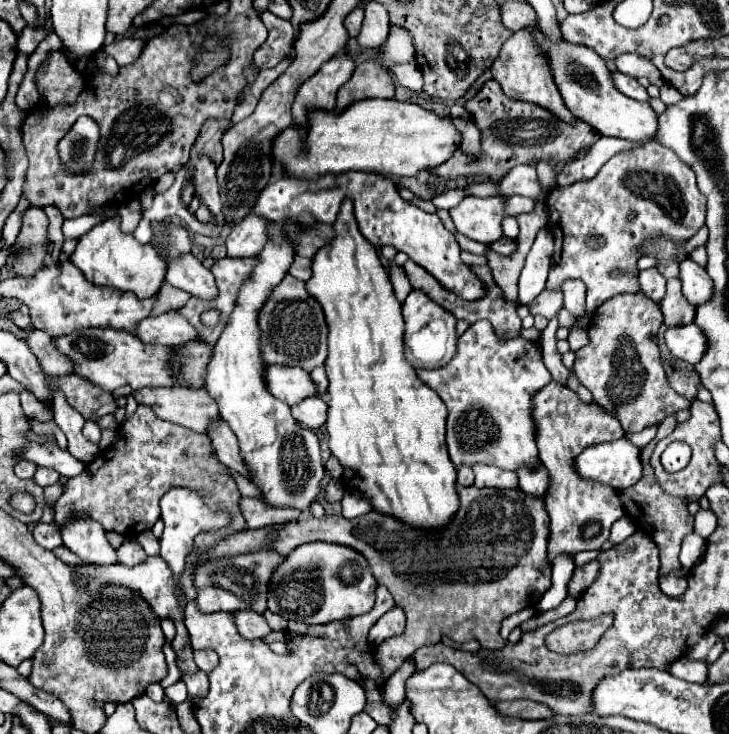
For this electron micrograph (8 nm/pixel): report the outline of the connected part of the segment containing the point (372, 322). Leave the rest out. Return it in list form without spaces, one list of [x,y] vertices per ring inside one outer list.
[[[343,201],[341,211],[337,215],[335,221],[335,239],[331,243],[327,243],[319,255],[315,255],[313,259],[313,277],[307,281],[307,291],[323,305],[325,317],[327,317],[327,325],[329,325],[329,355],[325,361],[327,367],[327,375],[329,375],[329,419],[327,419],[327,433],[329,433],[329,449],[331,455],[335,455],[339,459],[339,463],[343,465],[343,483],[345,487],[355,487],[357,491],[363,491],[369,497],[371,509],[377,513],[385,513],[395,517],[401,523],[407,523],[415,529],[423,529],[423,531],[441,531],[443,527],[447,527],[447,523],[453,519],[453,515],[459,511],[459,495],[457,495],[457,469],[449,459],[447,453],[447,445],[445,445],[445,419],[447,419],[447,407],[443,405],[443,401],[439,401],[439,395],[429,387],[423,385],[423,381],[419,381],[415,369],[411,369],[411,365],[407,365],[405,357],[403,357],[403,317],[401,317],[401,305],[397,301],[397,297],[393,295],[393,287],[391,281],[387,277],[387,271],[383,269],[375,247],[363,239],[363,235],[357,229],[355,217],[353,217],[353,205],[351,201]]]

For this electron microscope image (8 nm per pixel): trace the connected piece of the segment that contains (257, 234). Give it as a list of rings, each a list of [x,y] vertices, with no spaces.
[[[247,215],[243,223],[235,225],[227,237],[227,253],[229,257],[249,257],[257,255],[267,241],[267,225],[269,221],[259,215]]]

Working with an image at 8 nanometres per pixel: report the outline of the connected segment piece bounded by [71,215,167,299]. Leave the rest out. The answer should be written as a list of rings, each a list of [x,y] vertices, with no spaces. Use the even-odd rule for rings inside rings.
[[[109,217],[95,225],[89,233],[79,237],[79,243],[71,255],[73,265],[83,271],[83,277],[93,285],[115,287],[119,291],[131,291],[137,299],[151,297],[159,291],[167,265],[151,245],[141,245],[133,235],[119,229],[119,217]]]

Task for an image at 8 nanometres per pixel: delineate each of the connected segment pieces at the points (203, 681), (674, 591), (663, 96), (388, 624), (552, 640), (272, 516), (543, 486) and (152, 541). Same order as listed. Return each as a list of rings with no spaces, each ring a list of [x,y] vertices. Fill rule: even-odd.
[[[199,671],[195,675],[185,675],[185,685],[187,685],[187,691],[191,697],[203,697],[207,691],[209,691],[209,679],[207,679],[207,673]]]
[[[679,569],[675,573],[667,573],[659,577],[659,587],[667,597],[679,597],[687,589],[687,569]]]
[[[663,84],[660,87],[660,96],[659,98],[665,105],[672,105],[678,103],[681,99],[683,99],[683,95],[675,89],[673,86],[669,84]]]
[[[393,607],[391,611],[387,611],[369,631],[369,641],[373,645],[379,645],[381,641],[385,641],[387,637],[401,635],[405,629],[406,617],[405,613],[399,607]]]
[[[603,615],[591,621],[571,622],[550,633],[545,638],[545,644],[551,651],[561,653],[561,655],[573,655],[579,651],[587,651],[597,645],[601,635],[611,625],[613,625],[613,615]]]
[[[241,499],[241,511],[247,521],[247,529],[261,529],[261,527],[271,527],[279,523],[289,523],[297,521],[303,511],[293,509],[293,507],[271,507],[261,499]]]
[[[539,467],[535,473],[531,473],[531,469],[519,469],[519,487],[523,489],[523,493],[531,495],[531,497],[543,497],[547,491],[547,469]]]
[[[151,531],[141,533],[141,535],[137,537],[137,541],[141,543],[141,547],[143,547],[143,551],[145,551],[147,555],[157,555],[157,553],[159,553],[159,541],[153,537]]]

